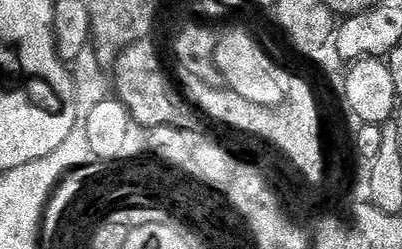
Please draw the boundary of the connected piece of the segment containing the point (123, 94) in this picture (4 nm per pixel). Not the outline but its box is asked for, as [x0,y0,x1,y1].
[113,39,200,134]

